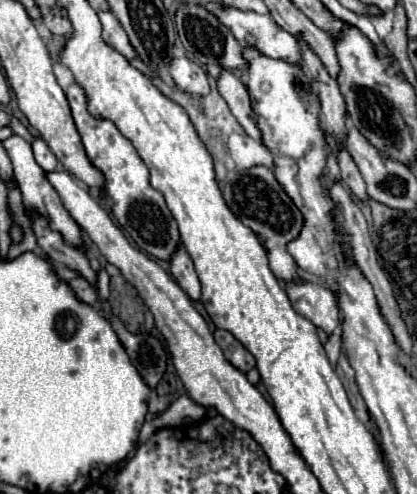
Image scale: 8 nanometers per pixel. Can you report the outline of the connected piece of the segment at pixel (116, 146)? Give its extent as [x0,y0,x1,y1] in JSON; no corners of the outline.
[66,84,180,260]

